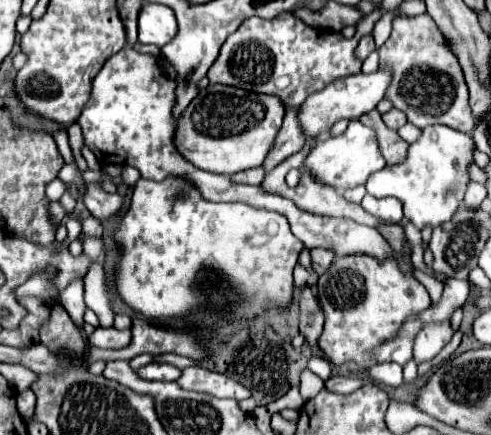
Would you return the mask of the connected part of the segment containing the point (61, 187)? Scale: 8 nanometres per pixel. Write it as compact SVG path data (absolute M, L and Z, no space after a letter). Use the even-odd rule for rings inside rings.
M56 178L46 186L45 195L47 195L49 201L59 201L59 195L63 195L65 191L65 183L59 178Z

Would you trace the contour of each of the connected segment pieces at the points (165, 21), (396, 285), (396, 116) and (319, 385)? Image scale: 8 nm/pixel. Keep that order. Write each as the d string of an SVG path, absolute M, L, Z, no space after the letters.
M145 1L139 13L139 41L155 47L167 45L177 33L175 13L167 5Z
M339 257L339 261L333 261L329 271L319 277L317 289L325 311L325 327L317 339L317 345L323 355L335 365L343 365L347 361L357 363L357 367L375 365L375 361L371 359L371 351L397 337L407 317L419 315L431 305L427 289L417 279L403 275L395 261L375 261L371 257Z
M391 109L391 111L383 113L381 117L383 117L385 125L387 125L389 129L393 129L393 131L397 131L399 127L403 127L403 125L407 123L407 117L405 117L405 113L401 113L401 111L397 111L397 109Z
M305 369L301 373L301 397L303 397L303 401L313 399L321 389L323 389L323 381L315 373Z

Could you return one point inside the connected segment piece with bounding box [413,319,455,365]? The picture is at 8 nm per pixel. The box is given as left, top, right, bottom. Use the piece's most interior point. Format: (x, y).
(430, 341)

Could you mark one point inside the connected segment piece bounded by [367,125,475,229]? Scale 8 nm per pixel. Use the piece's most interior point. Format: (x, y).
(431, 182)

